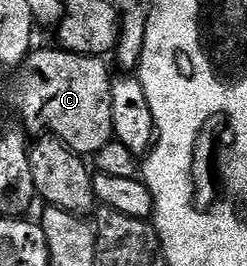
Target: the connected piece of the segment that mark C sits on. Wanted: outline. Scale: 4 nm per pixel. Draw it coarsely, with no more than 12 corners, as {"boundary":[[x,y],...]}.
{"boundary":[[29,52],[16,104],[29,133],[88,158],[114,137],[98,56]]}

